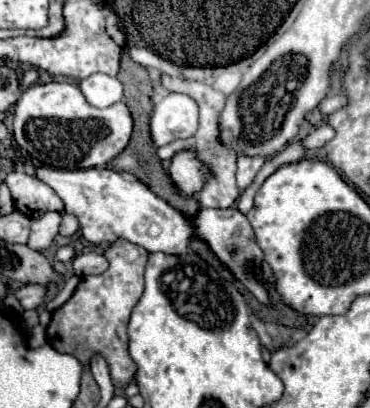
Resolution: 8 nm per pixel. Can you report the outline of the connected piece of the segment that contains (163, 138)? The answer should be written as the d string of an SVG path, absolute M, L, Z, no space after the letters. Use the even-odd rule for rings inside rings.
M169 93L153 109L151 139L155 147L163 147L175 139L189 139L199 125L197 103L189 95Z

